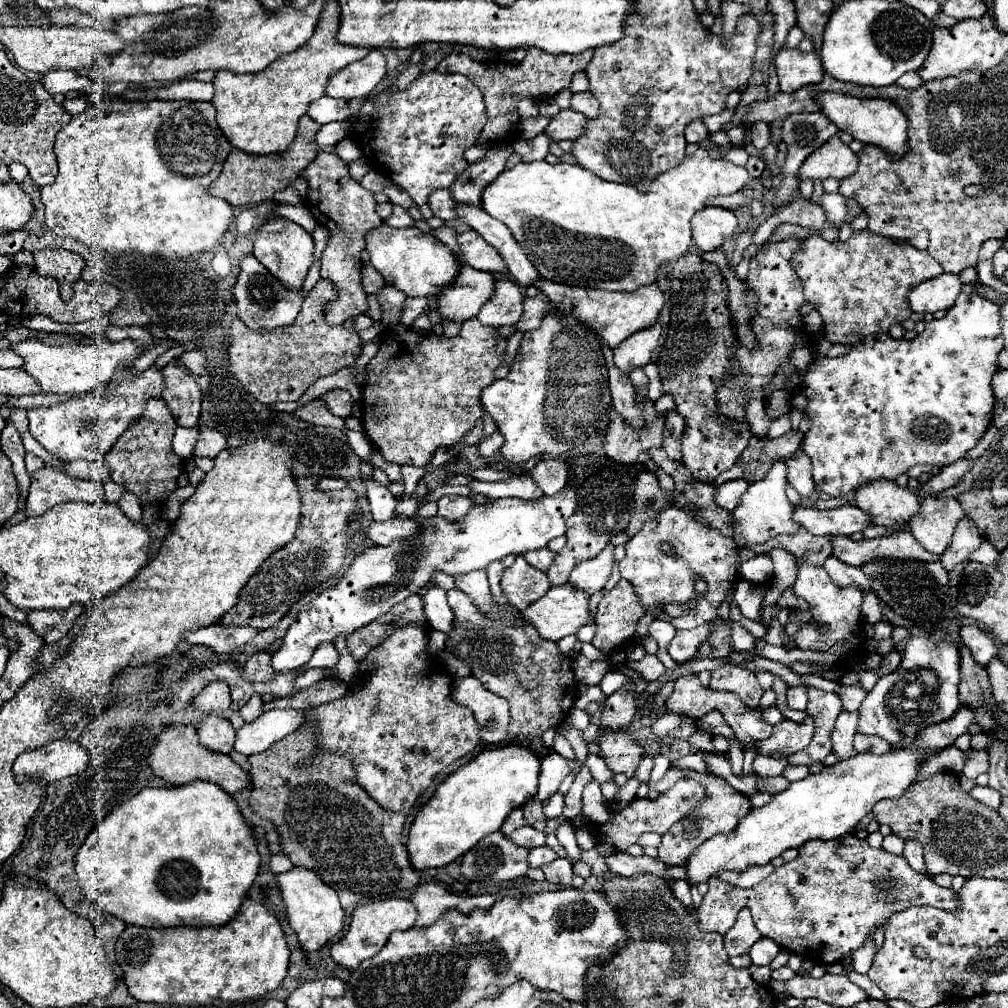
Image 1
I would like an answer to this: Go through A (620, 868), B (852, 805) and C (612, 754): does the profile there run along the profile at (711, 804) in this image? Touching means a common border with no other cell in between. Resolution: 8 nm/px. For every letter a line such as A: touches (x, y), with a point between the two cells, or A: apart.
A: touches (664, 862)
B: touches (718, 835)
C: apart

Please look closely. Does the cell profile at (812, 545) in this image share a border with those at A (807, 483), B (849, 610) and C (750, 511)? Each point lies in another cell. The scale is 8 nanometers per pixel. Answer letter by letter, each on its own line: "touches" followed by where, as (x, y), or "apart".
A: apart
B: touches (810, 562)
C: touches (772, 537)

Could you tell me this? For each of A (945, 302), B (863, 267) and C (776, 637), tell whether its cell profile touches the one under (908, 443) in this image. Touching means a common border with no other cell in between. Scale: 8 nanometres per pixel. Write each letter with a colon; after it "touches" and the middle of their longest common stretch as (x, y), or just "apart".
A: touches (955, 302)
B: touches (869, 335)
C: apart

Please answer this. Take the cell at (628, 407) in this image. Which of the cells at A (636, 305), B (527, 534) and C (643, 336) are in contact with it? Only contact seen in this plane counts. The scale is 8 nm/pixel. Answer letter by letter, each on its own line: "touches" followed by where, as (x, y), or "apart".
A: touches (605, 342)
B: apart
C: touches (617, 364)

